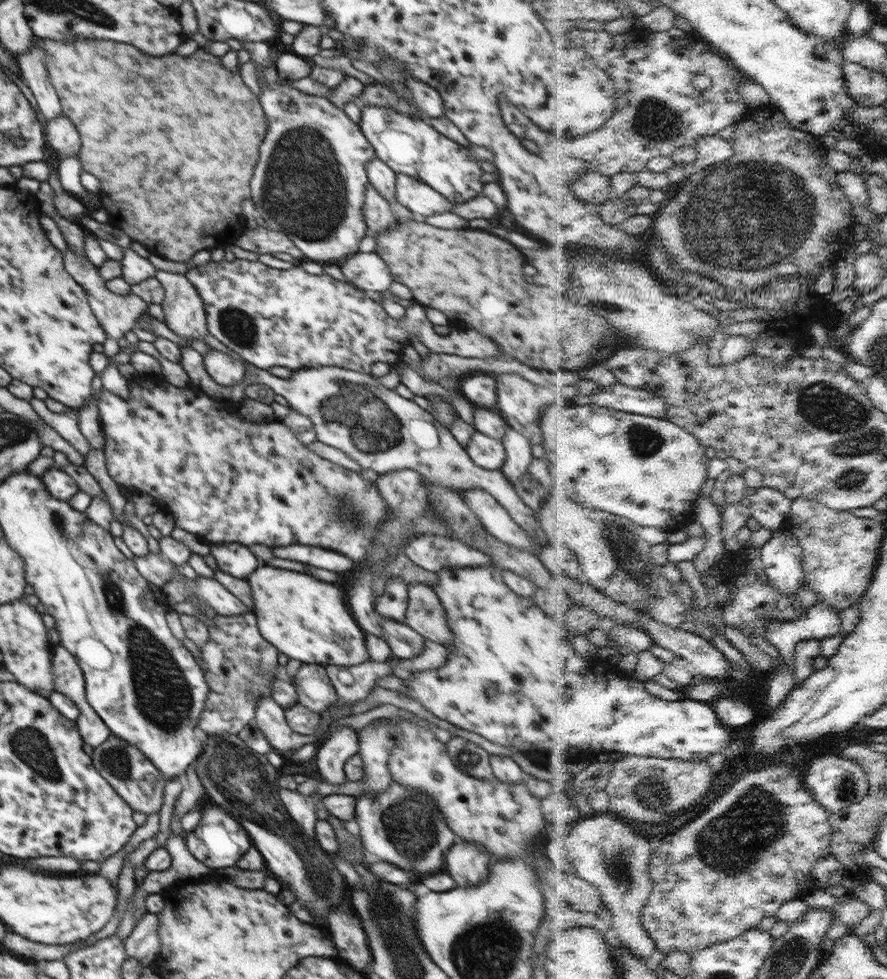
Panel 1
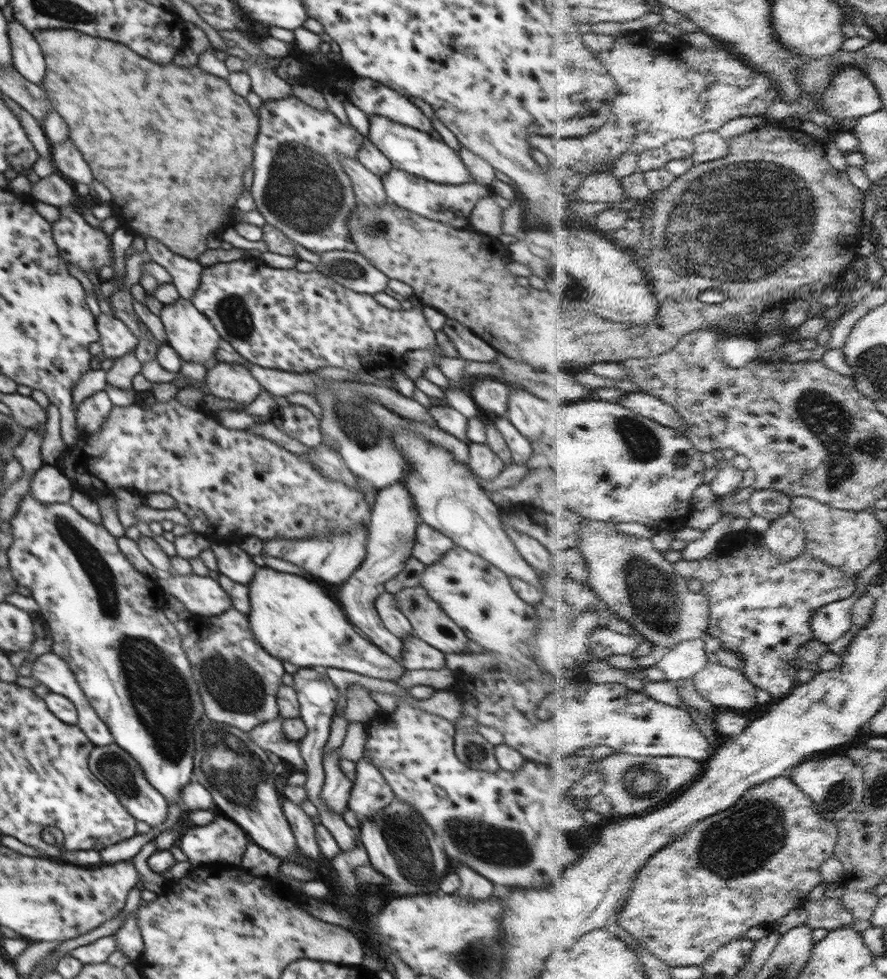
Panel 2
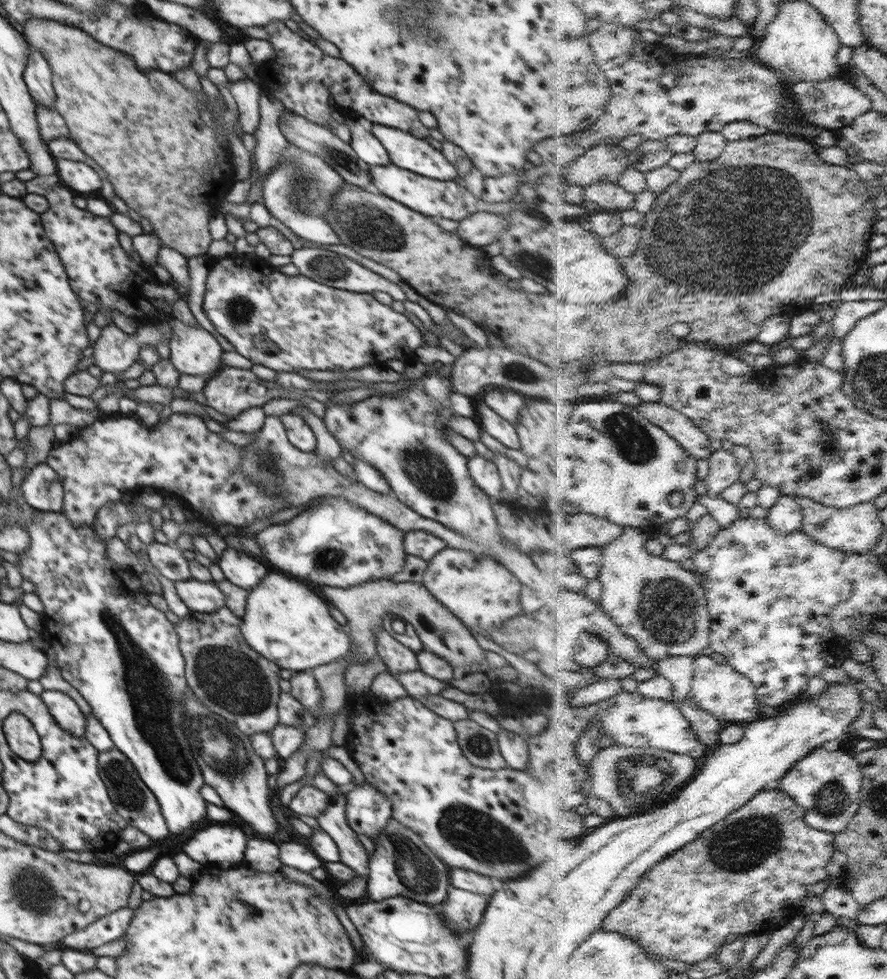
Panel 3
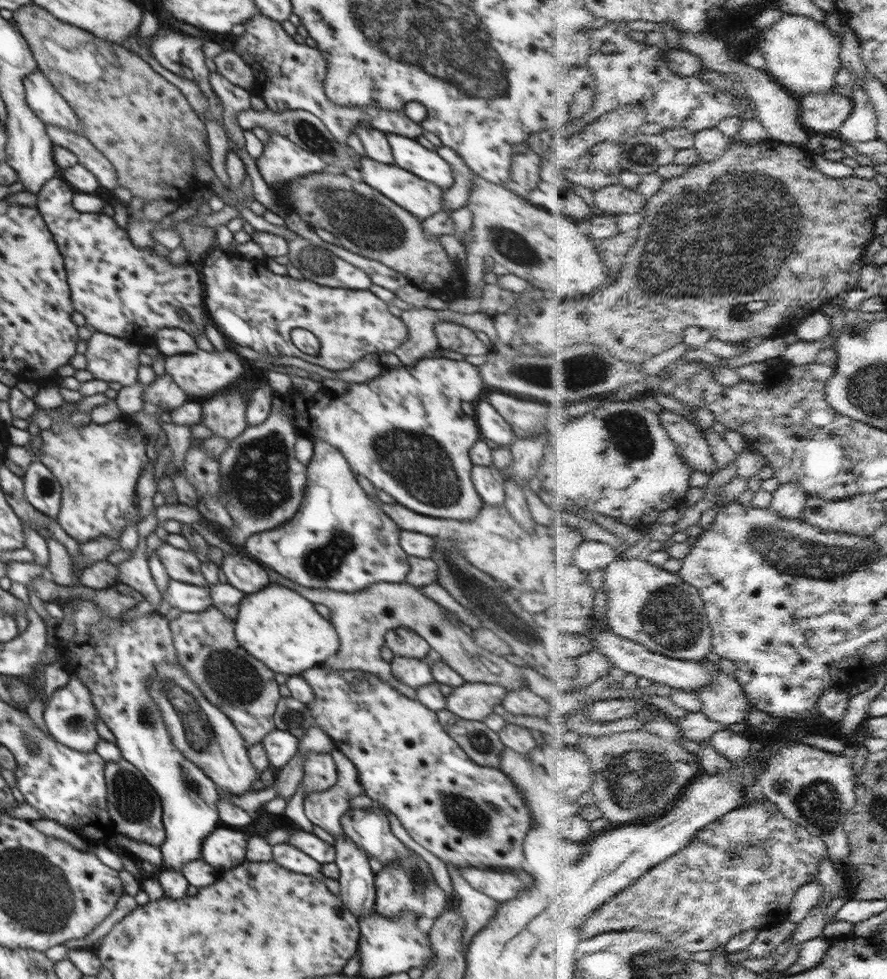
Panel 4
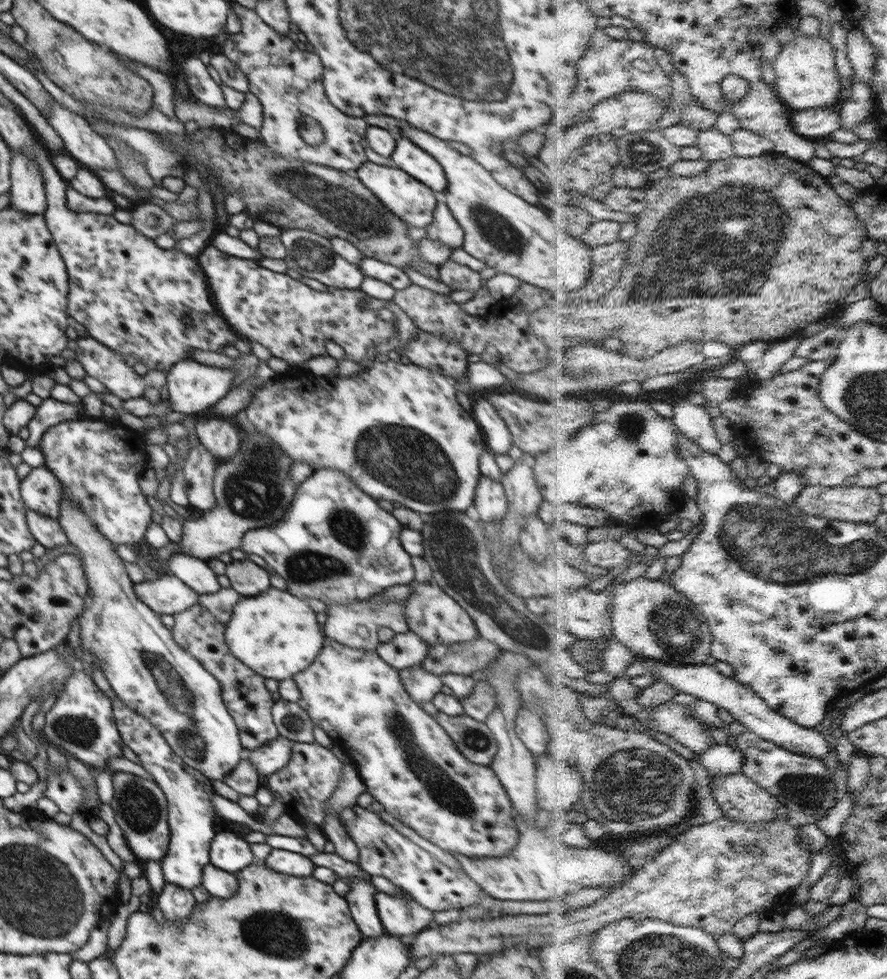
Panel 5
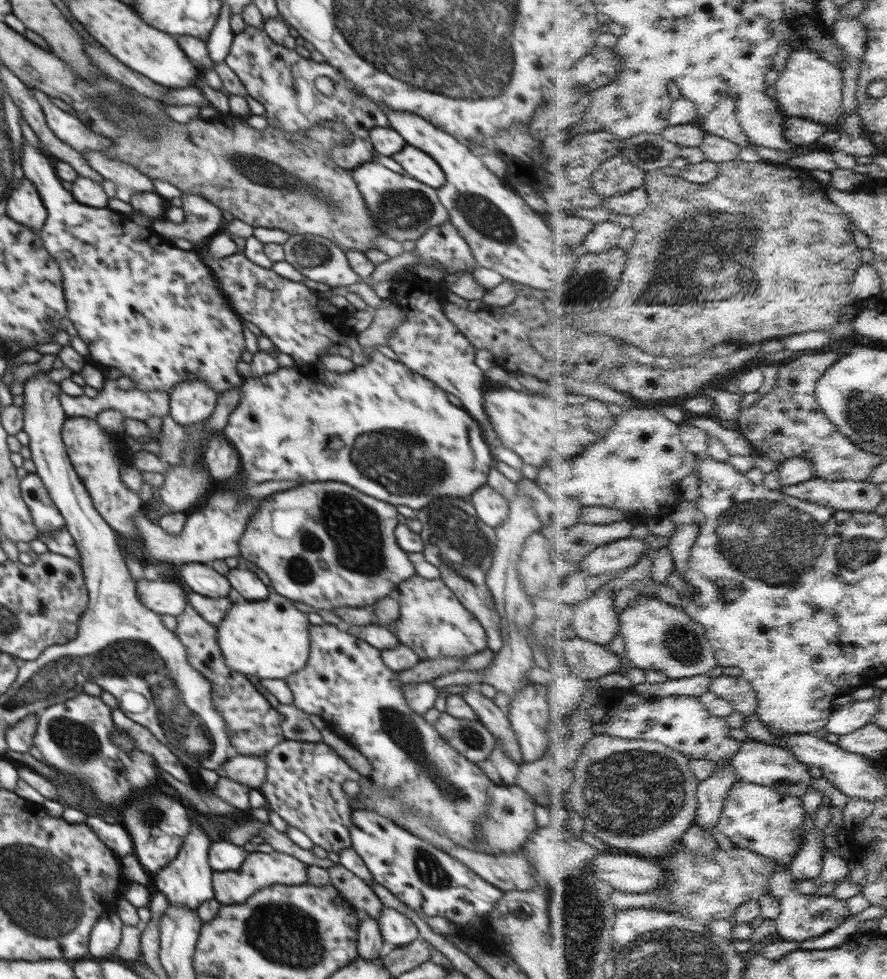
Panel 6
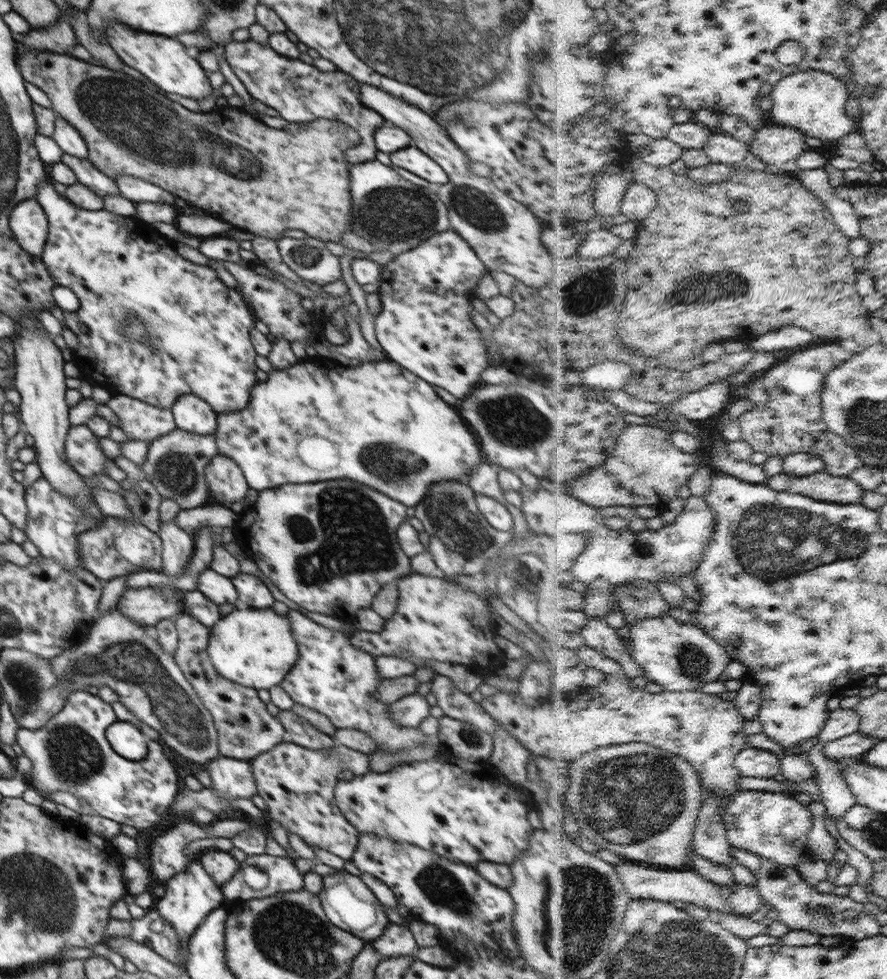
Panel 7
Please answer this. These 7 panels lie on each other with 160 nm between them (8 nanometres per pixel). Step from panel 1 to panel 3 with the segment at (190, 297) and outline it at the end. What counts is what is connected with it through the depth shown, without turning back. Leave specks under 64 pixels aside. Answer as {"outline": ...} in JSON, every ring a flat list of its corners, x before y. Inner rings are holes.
{"outline":[[174,316,164,321,172,329,170,361,179,375,216,376,223,350,216,338,202,328,184,325]]}

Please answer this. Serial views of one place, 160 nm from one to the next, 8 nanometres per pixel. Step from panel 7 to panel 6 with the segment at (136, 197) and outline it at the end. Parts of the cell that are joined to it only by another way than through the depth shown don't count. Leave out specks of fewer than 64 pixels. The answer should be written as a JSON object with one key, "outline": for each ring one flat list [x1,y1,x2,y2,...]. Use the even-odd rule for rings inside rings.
{"outline":[[83,150,82,154,90,166,98,171,98,174,101,174,106,180,114,182,116,185,115,197,127,205,134,194,156,192,152,179,133,166,110,158,100,150]]}

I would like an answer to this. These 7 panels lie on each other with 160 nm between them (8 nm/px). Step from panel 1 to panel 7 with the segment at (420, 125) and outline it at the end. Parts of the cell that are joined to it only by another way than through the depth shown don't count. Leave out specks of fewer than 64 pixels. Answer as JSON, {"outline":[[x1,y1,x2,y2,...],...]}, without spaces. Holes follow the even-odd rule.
{"outline":[[404,148,404,150,397,150,394,154,390,154,390,160,394,166,399,166,424,178,429,183,441,184,448,182,448,175,444,172,444,169,430,158,427,154,424,154,421,150,416,148]]}

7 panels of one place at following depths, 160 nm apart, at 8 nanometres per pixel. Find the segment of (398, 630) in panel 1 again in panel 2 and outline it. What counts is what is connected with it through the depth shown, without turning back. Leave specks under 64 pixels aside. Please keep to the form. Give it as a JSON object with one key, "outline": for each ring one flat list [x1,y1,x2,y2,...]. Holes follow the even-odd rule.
{"outline":[[414,634,402,638,401,665,408,670,440,670,446,667,445,653,420,640]]}

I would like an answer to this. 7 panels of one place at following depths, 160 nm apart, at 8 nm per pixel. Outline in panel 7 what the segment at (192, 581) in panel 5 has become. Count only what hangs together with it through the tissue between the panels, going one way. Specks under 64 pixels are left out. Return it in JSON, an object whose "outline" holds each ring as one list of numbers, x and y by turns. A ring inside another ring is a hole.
{"outline":[[210,568,198,574,196,589,216,604,239,604,237,590,232,584,231,579,217,574]]}

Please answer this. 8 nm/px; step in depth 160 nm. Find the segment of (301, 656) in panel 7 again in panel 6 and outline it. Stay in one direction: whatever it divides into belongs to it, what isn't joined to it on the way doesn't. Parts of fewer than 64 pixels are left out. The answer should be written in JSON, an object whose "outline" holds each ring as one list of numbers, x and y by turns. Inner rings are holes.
{"outline":[[331,623,310,626,308,632,308,660,299,671,285,678,293,694,293,705,309,715,322,717,326,726,359,750,373,764,369,780,386,788,390,798,396,796,402,802,402,808,416,814,420,822,437,830,438,834,448,836,458,846,468,848,472,842,480,844,482,830,479,824,488,820,488,788,495,784,477,763,456,752,422,714,407,705,397,673,384,664,381,650]]}

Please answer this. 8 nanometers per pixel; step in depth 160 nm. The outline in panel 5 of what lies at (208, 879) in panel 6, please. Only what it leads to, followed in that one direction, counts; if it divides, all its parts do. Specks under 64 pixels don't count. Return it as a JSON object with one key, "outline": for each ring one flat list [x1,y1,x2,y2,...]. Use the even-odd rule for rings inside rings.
{"outline":[[118,697,113,698,111,706,113,719,117,724,123,744,136,753,140,766,150,774,151,780,166,796,170,841,168,853,161,860,164,880,192,890,194,886,201,885,204,867,210,863,209,847,216,836,214,822,220,817,212,805,212,796,215,793,210,784,212,780,192,770,192,767,188,766,172,750,162,733,150,724,145,716,138,715,137,712,128,708]]}

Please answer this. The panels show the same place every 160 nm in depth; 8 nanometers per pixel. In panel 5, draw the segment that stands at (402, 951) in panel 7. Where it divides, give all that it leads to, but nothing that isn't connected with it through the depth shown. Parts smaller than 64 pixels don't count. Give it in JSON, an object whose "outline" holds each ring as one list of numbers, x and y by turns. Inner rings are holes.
{"outline":[[397,887,396,890,405,899,378,891,375,894,376,911,385,933,410,939,432,925,435,913,409,898,403,890]]}

